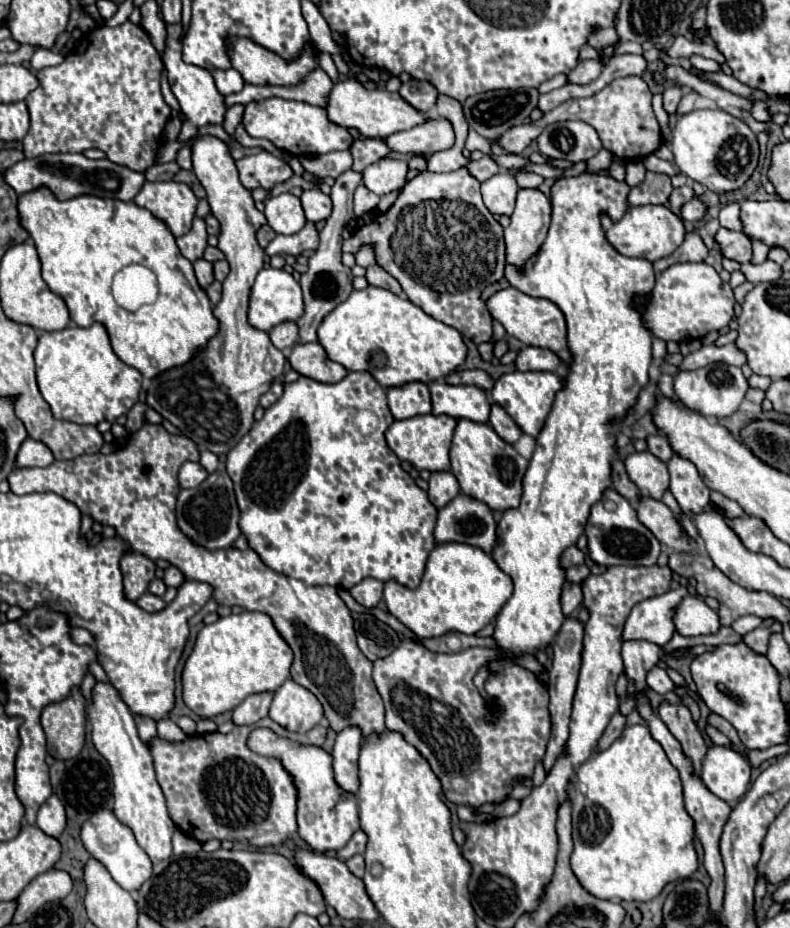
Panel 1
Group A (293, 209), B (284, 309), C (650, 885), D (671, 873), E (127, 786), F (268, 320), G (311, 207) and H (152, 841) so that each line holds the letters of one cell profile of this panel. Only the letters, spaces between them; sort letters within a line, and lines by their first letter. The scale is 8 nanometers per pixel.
A
B F
C D
E H
G

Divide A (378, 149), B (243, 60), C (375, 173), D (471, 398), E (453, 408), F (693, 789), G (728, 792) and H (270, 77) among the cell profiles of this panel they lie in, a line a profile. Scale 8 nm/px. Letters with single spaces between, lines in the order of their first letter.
A
B H
C
D E
F
G

